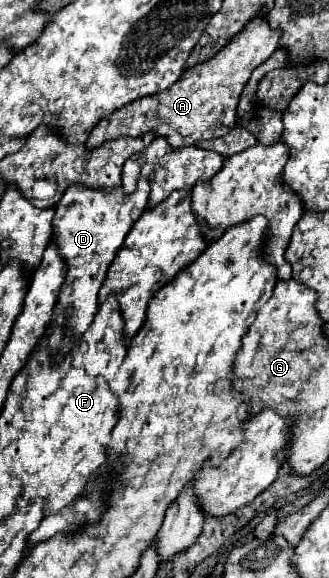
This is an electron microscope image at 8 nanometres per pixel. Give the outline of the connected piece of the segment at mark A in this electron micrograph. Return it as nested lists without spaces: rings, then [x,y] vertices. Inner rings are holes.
[[[256,18],[252,20],[218,56],[210,58],[204,64],[188,68],[182,72],[178,82],[170,86],[166,92],[158,96],[146,96],[146,100],[136,100],[126,108],[114,112],[114,116],[106,116],[98,126],[90,132],[86,140],[88,150],[96,150],[108,140],[118,140],[122,136],[140,136],[144,132],[154,132],[168,140],[172,148],[192,146],[198,140],[212,140],[226,136],[236,122],[236,106],[254,68],[258,68],[264,60],[268,60],[278,48],[280,32],[270,30],[268,20]]]

